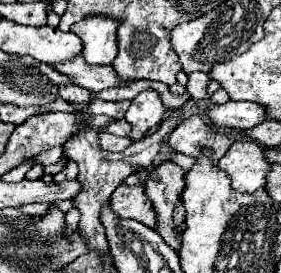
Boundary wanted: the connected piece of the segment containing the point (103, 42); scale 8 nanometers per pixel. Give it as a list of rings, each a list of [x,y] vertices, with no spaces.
[[[91,16],[71,26],[71,32],[75,32],[83,40],[83,52],[81,56],[89,64],[113,64],[117,56],[117,42],[115,42],[115,30],[119,22],[105,18],[105,16]]]

